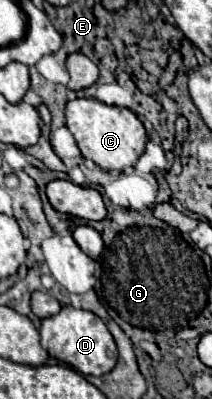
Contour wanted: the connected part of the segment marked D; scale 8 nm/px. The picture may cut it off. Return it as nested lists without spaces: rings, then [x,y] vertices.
[[[66,305],[60,309],[58,315],[42,321],[40,335],[42,335],[42,347],[52,357],[68,363],[70,367],[74,367],[84,375],[96,375],[96,377],[104,375],[106,371],[112,371],[114,363],[118,361],[118,347],[114,343],[114,337],[110,335],[106,323],[102,323],[102,319],[98,319],[98,315],[94,315],[92,311],[74,309]]]

